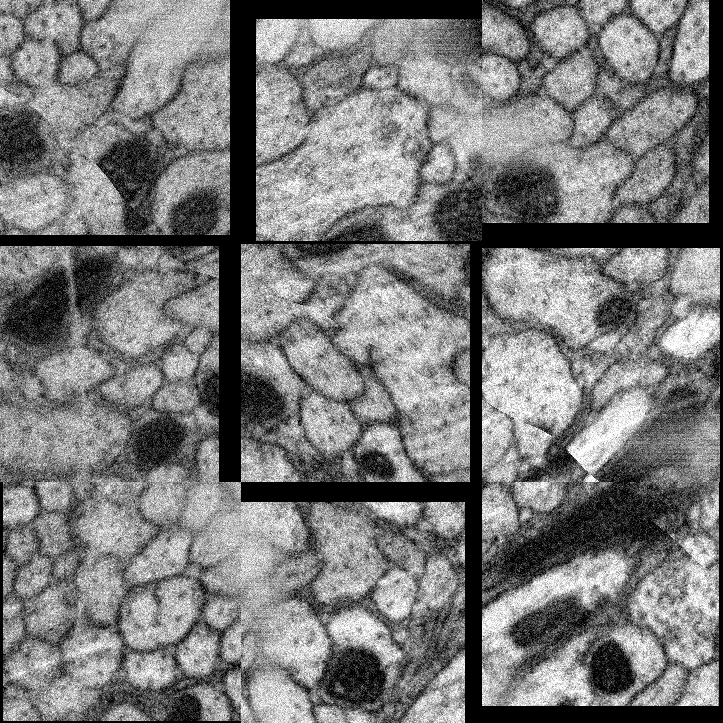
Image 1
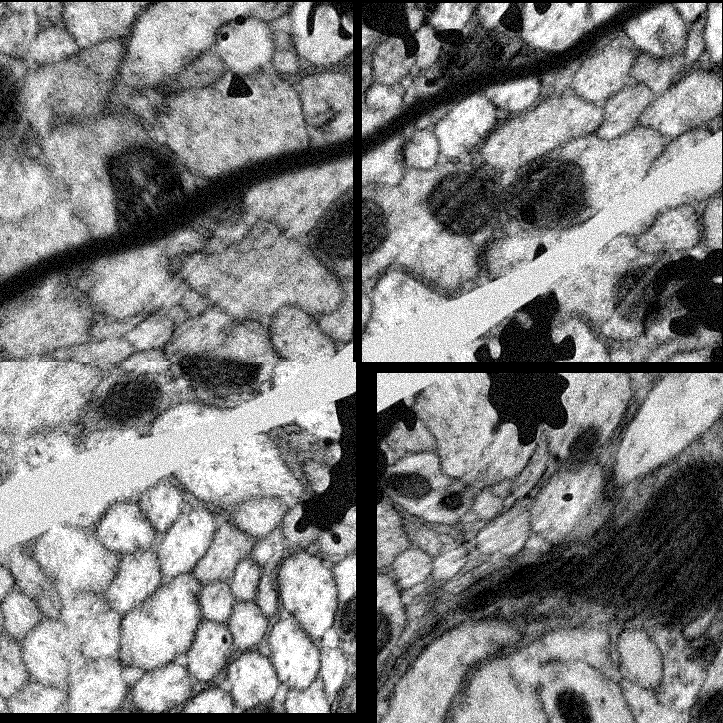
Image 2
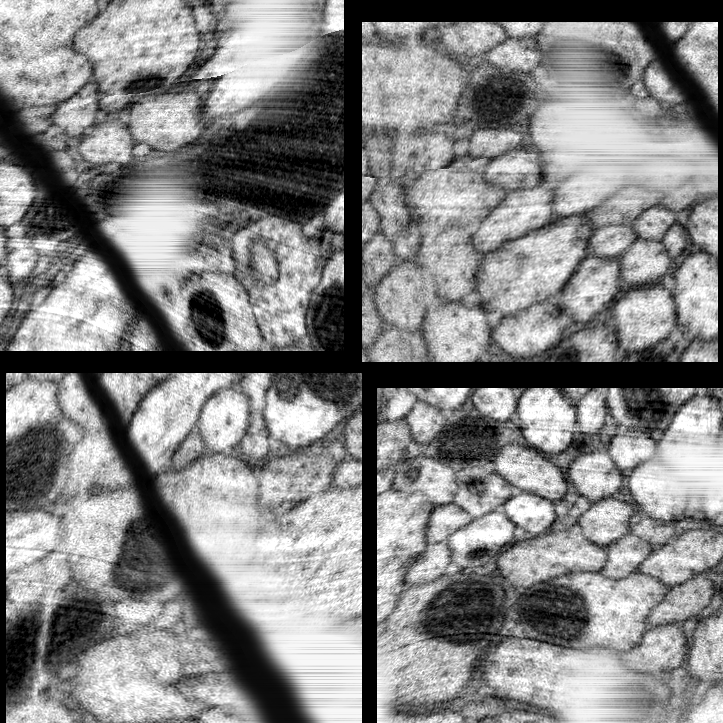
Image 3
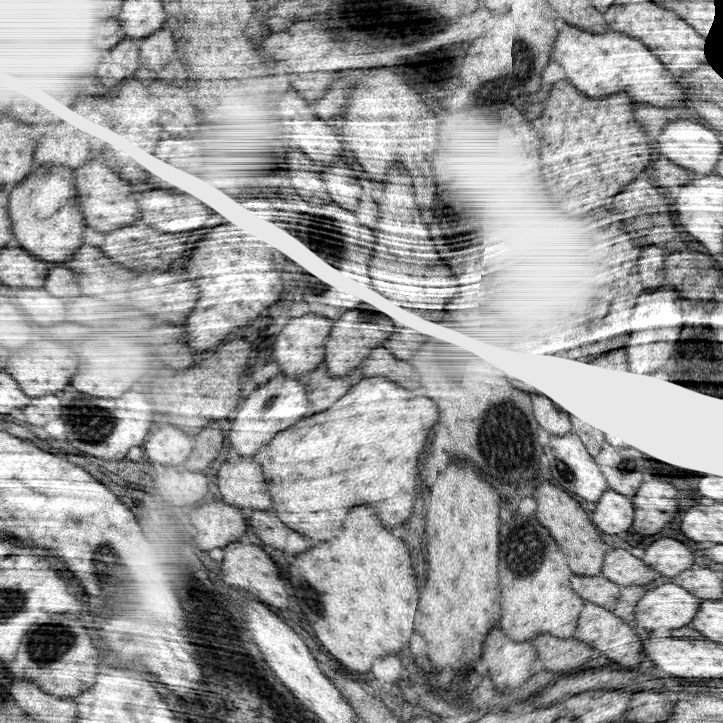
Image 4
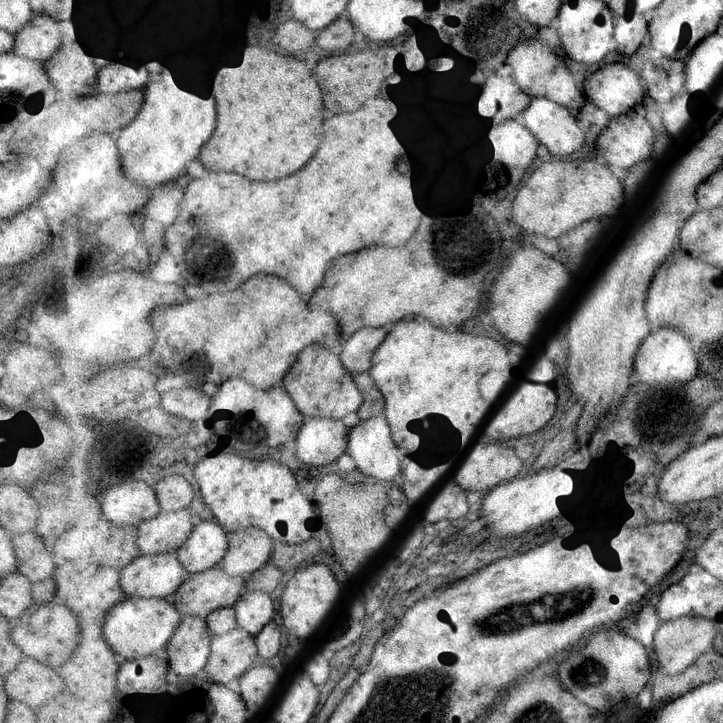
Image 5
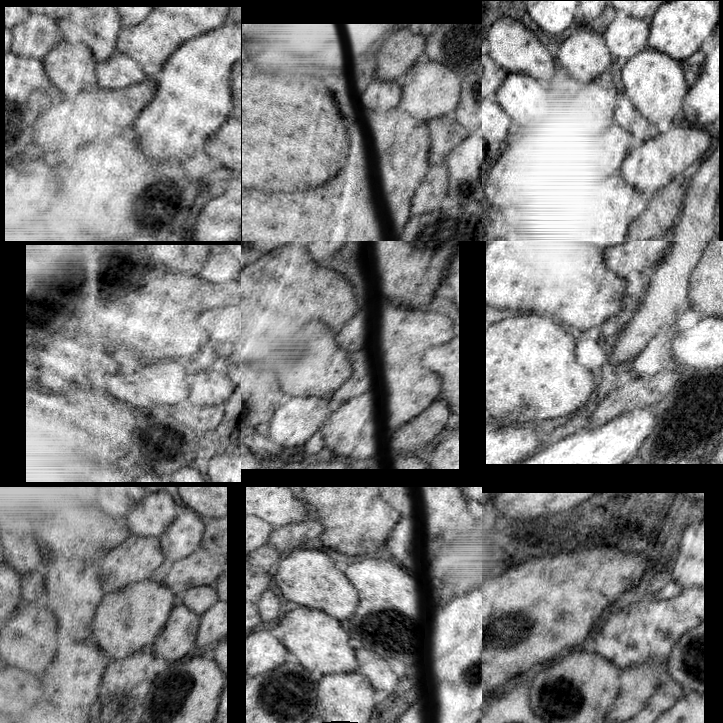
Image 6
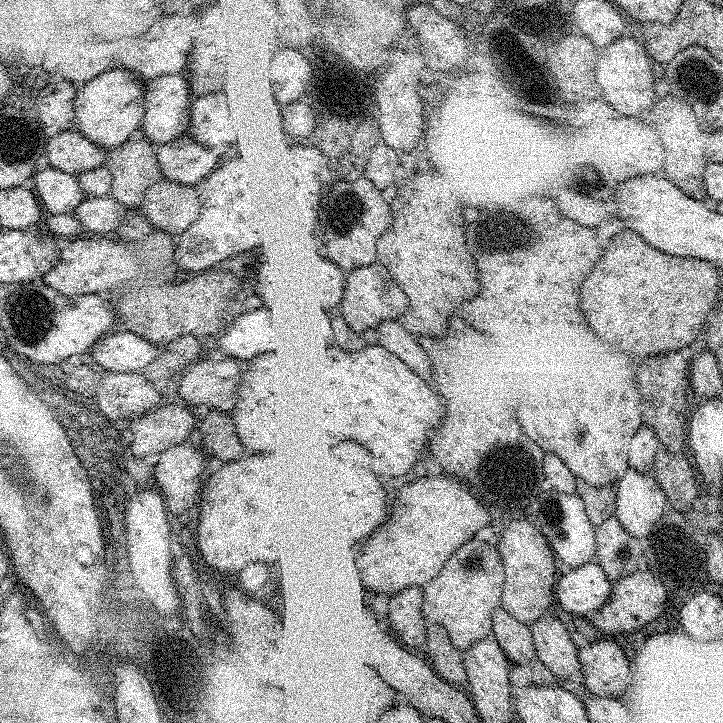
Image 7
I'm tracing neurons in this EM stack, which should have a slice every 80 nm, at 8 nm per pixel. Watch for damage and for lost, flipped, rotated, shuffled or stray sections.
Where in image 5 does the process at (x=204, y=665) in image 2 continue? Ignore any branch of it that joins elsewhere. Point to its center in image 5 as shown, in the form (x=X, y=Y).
(x=191, y=649)

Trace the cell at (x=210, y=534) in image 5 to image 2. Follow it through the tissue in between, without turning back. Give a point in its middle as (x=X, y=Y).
(x=185, y=543)

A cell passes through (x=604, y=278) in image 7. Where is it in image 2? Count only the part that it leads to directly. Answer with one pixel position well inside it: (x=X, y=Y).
(x=259, y=138)

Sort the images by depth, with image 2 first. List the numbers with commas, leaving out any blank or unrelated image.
2, 3, 1, 4, 6, 7, 5

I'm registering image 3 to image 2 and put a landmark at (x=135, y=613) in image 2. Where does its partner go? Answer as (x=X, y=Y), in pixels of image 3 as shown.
(x=503, y=254)

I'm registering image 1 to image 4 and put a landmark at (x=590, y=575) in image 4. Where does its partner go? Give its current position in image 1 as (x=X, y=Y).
(x=567, y=124)

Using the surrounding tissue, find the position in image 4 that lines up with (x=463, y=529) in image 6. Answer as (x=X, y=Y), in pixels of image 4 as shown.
(x=197, y=538)

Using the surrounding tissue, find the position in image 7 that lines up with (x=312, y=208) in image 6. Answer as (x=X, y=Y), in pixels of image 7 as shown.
(x=563, y=300)

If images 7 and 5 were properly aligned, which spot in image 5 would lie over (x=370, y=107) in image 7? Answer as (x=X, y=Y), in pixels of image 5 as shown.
(x=135, y=424)

